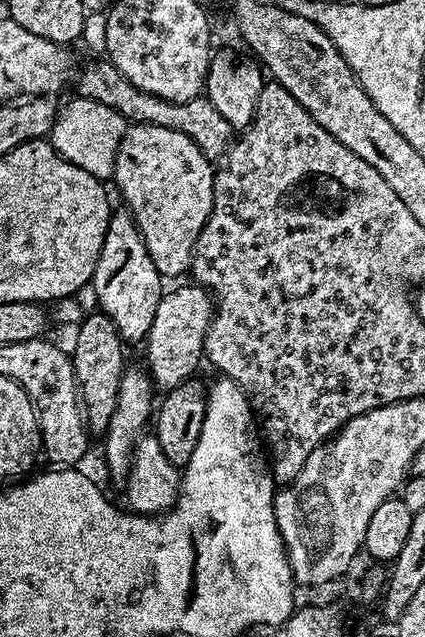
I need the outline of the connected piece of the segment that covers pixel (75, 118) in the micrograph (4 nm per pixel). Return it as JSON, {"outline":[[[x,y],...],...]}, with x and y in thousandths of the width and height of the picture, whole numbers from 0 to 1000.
{"outline":[[[181,149],[174,154],[127,188],[120,226],[153,253],[186,261],[216,278],[254,279],[266,270],[266,251],[275,246],[275,226],[285,221],[289,185],[261,168],[216,159],[212,152]]]}

